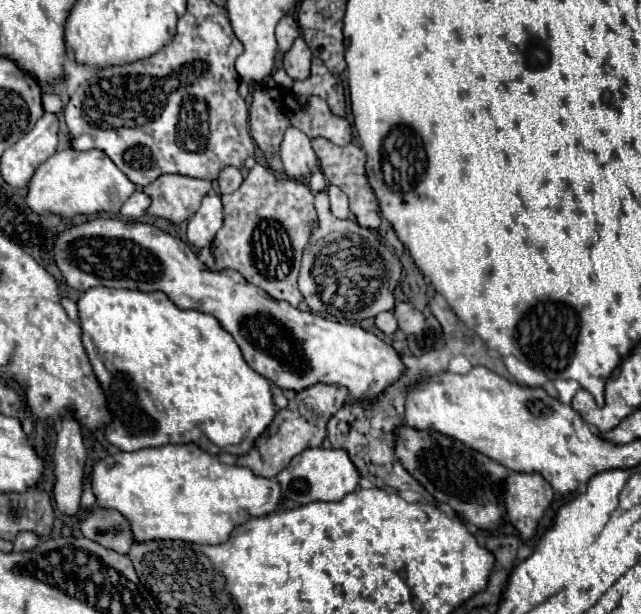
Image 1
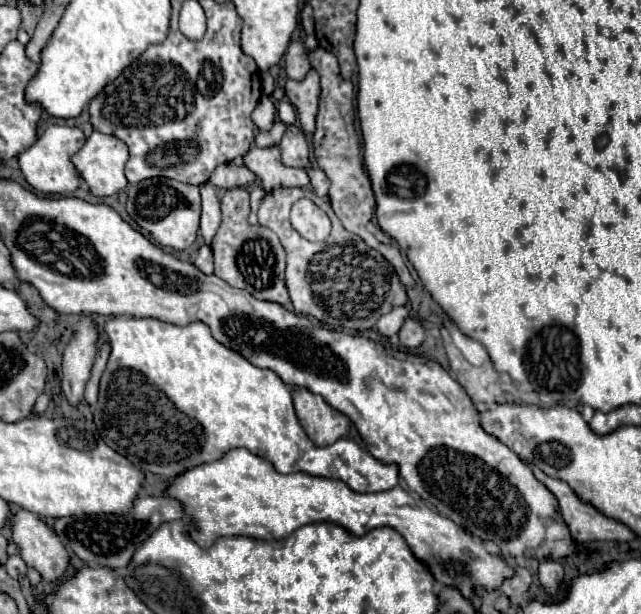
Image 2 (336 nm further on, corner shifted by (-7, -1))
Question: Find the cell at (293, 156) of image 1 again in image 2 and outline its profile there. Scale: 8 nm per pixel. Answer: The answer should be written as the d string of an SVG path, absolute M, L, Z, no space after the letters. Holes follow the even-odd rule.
M295 124L287 126L279 148L281 148L281 162L285 166L305 168L309 164L309 146L307 146L307 140L299 126L295 126Z

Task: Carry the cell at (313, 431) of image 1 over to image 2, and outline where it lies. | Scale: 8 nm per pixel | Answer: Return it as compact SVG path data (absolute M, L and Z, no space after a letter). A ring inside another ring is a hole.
M295 388L293 404L305 434L317 446L329 446L349 432L349 418L331 408L319 394L309 392L307 388Z

